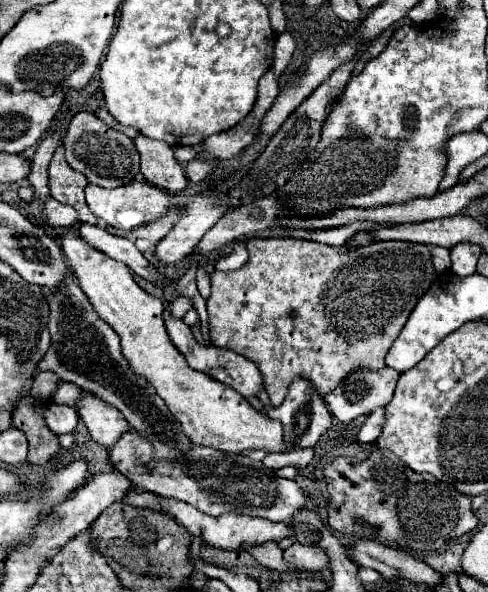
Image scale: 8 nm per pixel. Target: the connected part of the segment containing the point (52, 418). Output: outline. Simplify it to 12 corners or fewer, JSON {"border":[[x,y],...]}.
{"border":[[50,402],[44,418],[54,434],[70,434],[78,424],[72,406]]}

